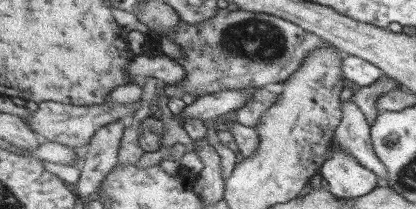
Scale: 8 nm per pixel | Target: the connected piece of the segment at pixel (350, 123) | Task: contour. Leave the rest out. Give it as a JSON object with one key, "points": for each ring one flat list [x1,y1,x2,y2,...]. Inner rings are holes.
{"points":[[346,100,342,106,343,120,337,129,333,149,352,154,362,165,377,173,381,184,385,184,388,168,374,150,371,123,355,101]]}

